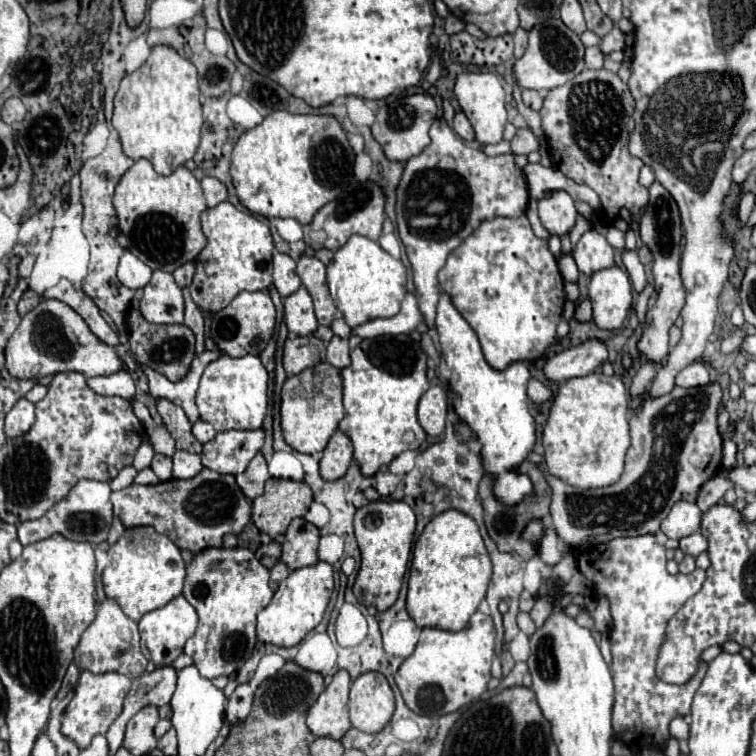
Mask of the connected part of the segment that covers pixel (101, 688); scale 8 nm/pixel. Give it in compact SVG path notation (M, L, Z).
M81 672L79 682L75 686L75 694L65 708L63 714L63 734L71 738L79 748L87 748L97 734L107 734L113 720L123 710L123 700L127 696L127 690L131 688L131 680L117 672L105 672L105 674L93 674L93 672Z

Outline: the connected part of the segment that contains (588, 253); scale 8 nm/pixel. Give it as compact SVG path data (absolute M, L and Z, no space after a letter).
M589 230L581 236L581 240L575 246L573 258L577 262L579 272L585 276L591 276L603 268L611 268L613 262L613 246L605 240L603 234L597 230Z

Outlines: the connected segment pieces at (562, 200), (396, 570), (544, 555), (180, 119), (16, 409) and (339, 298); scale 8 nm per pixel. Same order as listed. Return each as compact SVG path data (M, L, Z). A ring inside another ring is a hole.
M553 192L551 198L539 200L539 218L549 234L569 234L577 220L573 198L567 192Z
M369 502L355 512L355 536L361 550L361 566L353 584L353 594L363 606L387 610L397 600L403 576L409 567L413 534L415 514L405 502Z
M545 528L545 534L543 534L541 546L539 546L539 556L551 568L561 560L561 552L557 548L557 540L559 540L557 532L553 528Z
M155 46L147 62L121 80L111 122L129 158L145 158L165 176L175 172L191 160L199 148L203 116L195 66L169 46Z
M21 398L5 418L5 434L7 436L19 436L31 428L35 422L35 404L27 398Z
M351 236L327 264L327 284L333 304L351 328L361 326L373 318L395 316L400 310L403 296L407 294L405 282L407 268L403 266L403 262L393 258L377 242L365 236Z

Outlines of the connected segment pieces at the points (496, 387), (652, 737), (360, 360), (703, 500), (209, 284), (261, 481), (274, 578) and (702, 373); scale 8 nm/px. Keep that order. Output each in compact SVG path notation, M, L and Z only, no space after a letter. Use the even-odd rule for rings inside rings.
M441 292L437 304L435 326L439 334L441 354L451 370L449 388L453 408L459 414L459 418L463 418L471 426L471 430L477 434L477 440L483 444L483 466L487 472L497 474L495 496L501 502L515 506L523 500L523 496L527 496L533 490L531 480L525 474L515 472L535 444L535 420L529 414L529 406L525 400L531 372L523 362L515 362L503 372L493 370L483 358L477 334L473 332L469 322L459 314L449 294L445 292Z
M643 534L633 538L613 538L611 542L597 544L589 550L565 546L567 552L577 556L579 572L593 582L593 590L609 600L613 626L611 638L611 674L615 680L615 706L613 706L613 732L617 740L647 740L657 748L665 748L669 740L669 722L677 716L685 716L691 710L695 690L699 688L707 664L699 666L699 672L685 684L667 684L655 674L659 648L665 642L665 628L671 616L701 590L705 582L705 570L697 568L691 574L671 576L665 570L665 546L655 534ZM629 732L635 736L629 738Z
M407 334L399 336L381 336L373 340L363 340L351 352L351 364L341 370L343 385L343 410L345 418L339 422L339 430L347 434L355 446L353 458L361 468L363 476L373 476L381 466L387 466L405 450L419 450L427 434L417 422L417 402L421 394L429 388L427 382L427 356L421 348L413 346L413 340Z
M713 476L711 480L707 480L701 490L699 490L699 496L697 496L697 506L707 512L711 506L715 506L717 502L723 500L725 492L733 488L733 482L723 478L723 476Z
M221 202L215 208L207 208L201 214L201 224L203 224L203 232L207 236L207 246L201 250L195 266L195 278L191 282L191 298L193 302L207 312L219 312L223 306L227 306L239 292L247 290L247 292L257 292L257 290L267 290L269 284L273 282L271 278L271 256L273 256L273 248L275 249L275 240L273 240L273 220L295 220L295 219L267 219L263 216L255 215L249 211L237 210L233 204L229 202Z
M257 454L247 470L243 474L237 474L237 484L239 488L243 490L243 494L249 498L249 500L255 500L257 496L263 494L263 486L265 486L265 480L269 478L269 472L267 472L267 462L261 454Z
M277 562L271 570L271 588L275 590L279 586L279 582L283 582L289 576L289 568L283 562Z
M693 362L691 366L683 368L677 374L675 384L681 388L691 388L691 386L707 386L709 380L709 370L703 366L703 362Z

